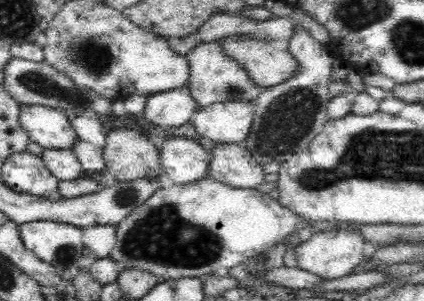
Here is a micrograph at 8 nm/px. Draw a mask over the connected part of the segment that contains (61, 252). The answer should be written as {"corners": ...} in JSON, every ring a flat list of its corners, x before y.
{"corners":[[38,220,19,226,24,246,41,261,51,264,56,272,73,269,84,251,81,243,83,231,72,224,55,220]]}

